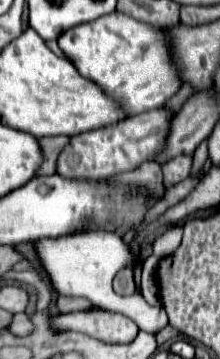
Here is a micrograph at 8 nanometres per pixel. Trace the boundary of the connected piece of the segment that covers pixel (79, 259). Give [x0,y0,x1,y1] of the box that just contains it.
[36,232,168,334]

